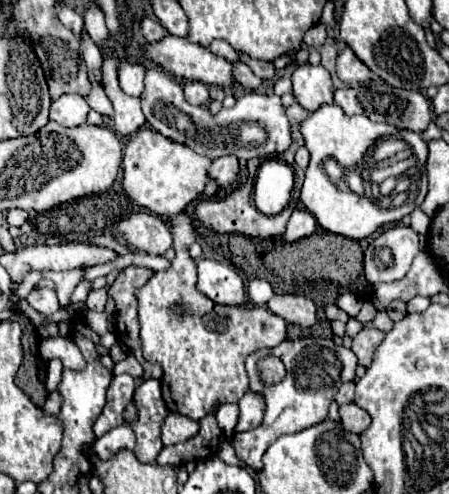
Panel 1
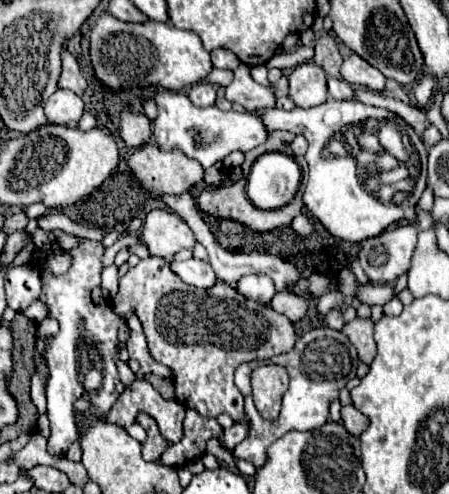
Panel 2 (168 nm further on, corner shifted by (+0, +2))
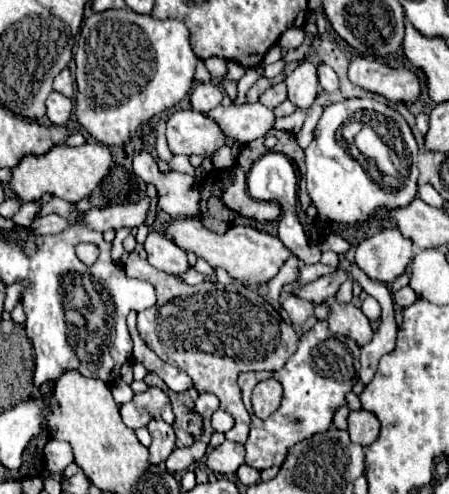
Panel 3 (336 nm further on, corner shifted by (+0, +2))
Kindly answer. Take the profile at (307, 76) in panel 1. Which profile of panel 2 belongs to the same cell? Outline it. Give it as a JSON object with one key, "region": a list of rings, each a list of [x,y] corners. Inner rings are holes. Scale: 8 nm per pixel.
{"region":[[[313,62],[299,64],[289,74],[289,98],[299,108],[311,108],[323,104],[327,100],[327,84],[323,68]]]}

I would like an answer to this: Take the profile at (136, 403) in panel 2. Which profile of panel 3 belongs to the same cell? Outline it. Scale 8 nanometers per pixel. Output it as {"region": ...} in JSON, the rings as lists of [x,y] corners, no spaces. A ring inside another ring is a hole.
{"region":[[[147,388],[145,392],[135,394],[129,402],[119,406],[119,412],[123,416],[125,426],[131,430],[147,426],[149,420],[153,418],[173,424],[171,402],[169,402],[169,396],[161,388]]]}

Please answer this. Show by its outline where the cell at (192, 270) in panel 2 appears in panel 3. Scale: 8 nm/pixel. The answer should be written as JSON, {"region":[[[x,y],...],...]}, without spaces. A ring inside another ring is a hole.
{"region":[[[149,232],[147,242],[143,246],[145,246],[145,252],[147,252],[149,264],[155,266],[157,270],[163,270],[163,272],[173,274],[173,276],[181,276],[181,274],[185,274],[187,270],[193,268],[187,262],[185,250],[181,250],[179,246],[175,246],[161,232]]]}

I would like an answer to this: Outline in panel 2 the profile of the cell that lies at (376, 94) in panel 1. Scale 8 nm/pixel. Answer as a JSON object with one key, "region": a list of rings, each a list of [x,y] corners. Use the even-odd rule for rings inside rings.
{"region":[[[327,78],[327,90],[337,100],[353,100],[353,88],[341,78]]]}

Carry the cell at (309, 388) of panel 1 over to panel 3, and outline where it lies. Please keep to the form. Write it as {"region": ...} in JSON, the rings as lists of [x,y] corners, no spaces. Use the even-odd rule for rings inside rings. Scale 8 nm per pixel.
{"region":[[[319,320],[309,332],[305,332],[299,340],[297,352],[287,360],[287,364],[277,372],[243,372],[239,376],[241,396],[247,412],[251,414],[251,432],[245,442],[245,464],[265,470],[271,466],[281,466],[287,448],[297,444],[299,440],[311,438],[317,432],[325,432],[331,426],[333,414],[339,406],[345,406],[345,394],[353,388],[357,380],[357,372],[353,366],[353,356],[345,344],[341,334],[329,332],[329,324]],[[275,378],[283,386],[283,400],[275,414],[267,420],[259,420],[251,410],[251,390],[259,380]]]}

